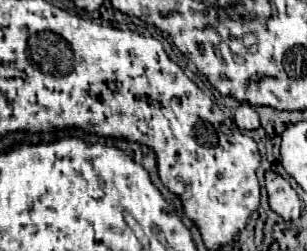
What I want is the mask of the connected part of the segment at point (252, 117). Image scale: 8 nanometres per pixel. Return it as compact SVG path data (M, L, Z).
M241 104L237 110L235 110L235 124L241 128L241 130L255 130L259 128L259 116L257 112L253 110L251 104Z

